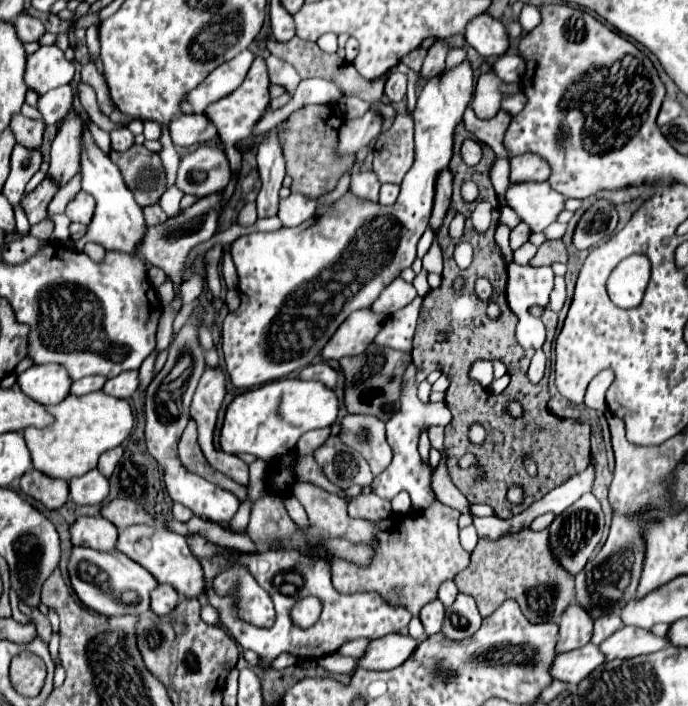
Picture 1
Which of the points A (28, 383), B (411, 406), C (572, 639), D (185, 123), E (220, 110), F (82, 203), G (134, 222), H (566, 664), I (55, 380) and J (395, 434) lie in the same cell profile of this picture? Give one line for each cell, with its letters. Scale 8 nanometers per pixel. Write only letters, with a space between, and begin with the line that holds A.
A I
B J
C
D
E
F
G
H

